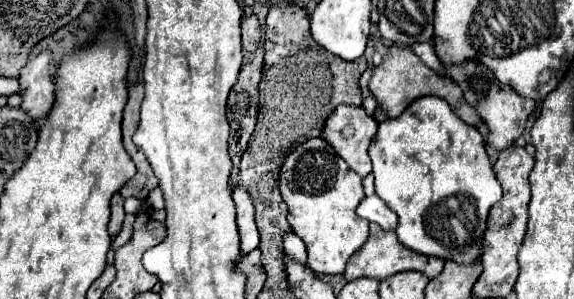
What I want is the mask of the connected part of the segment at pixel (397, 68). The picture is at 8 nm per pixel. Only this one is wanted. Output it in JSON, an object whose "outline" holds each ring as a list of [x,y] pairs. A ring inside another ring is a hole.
{"outline":[[[392,44],[390,50],[384,54],[382,64],[374,68],[374,76],[370,78],[370,90],[376,96],[378,106],[382,106],[390,118],[398,116],[408,104],[412,104],[412,100],[416,100],[420,96],[438,96],[438,98],[444,98],[466,124],[470,124],[470,126],[482,124],[476,110],[472,110],[472,106],[468,106],[468,102],[464,100],[460,86],[448,76],[438,76],[422,60],[418,60],[418,56],[410,48],[406,48],[402,44]]]}

